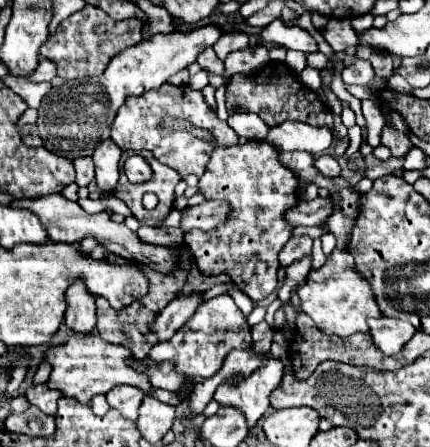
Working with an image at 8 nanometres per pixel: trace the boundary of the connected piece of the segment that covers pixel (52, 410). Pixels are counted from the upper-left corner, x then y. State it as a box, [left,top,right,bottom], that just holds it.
[26,384,62,416]

